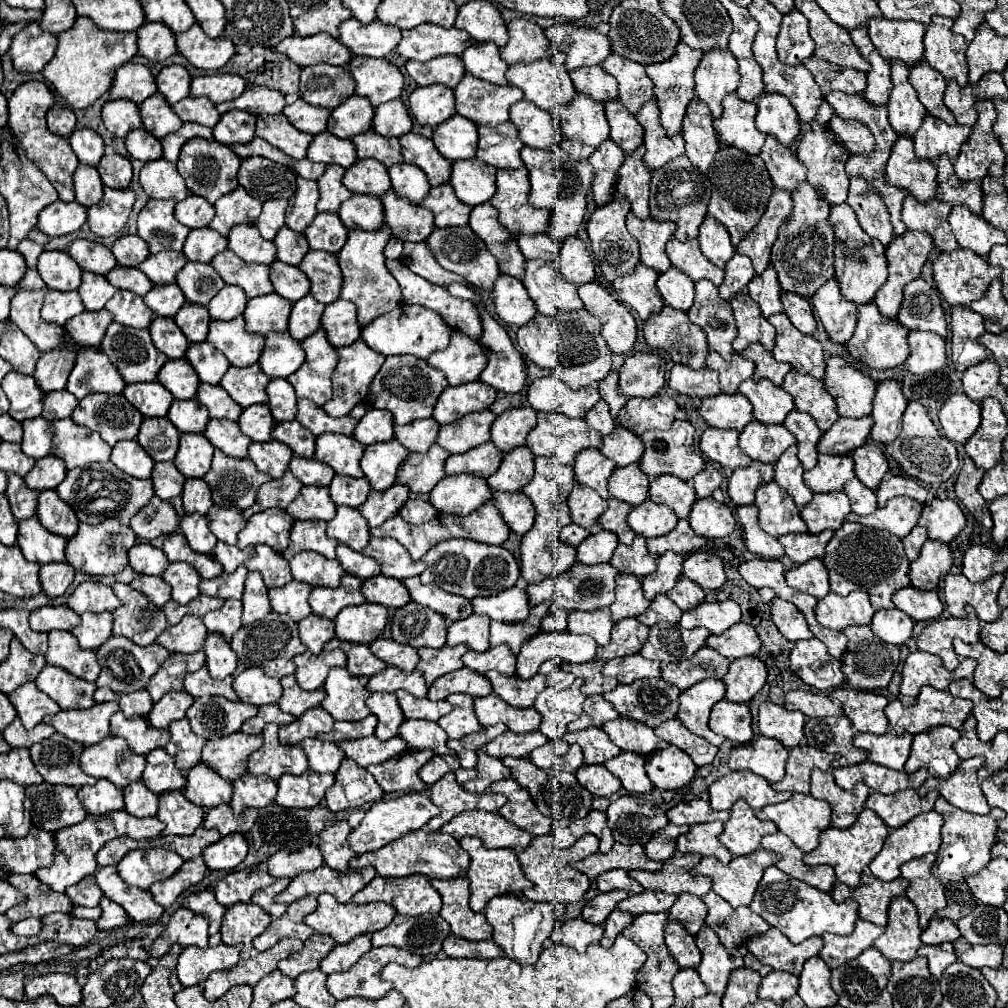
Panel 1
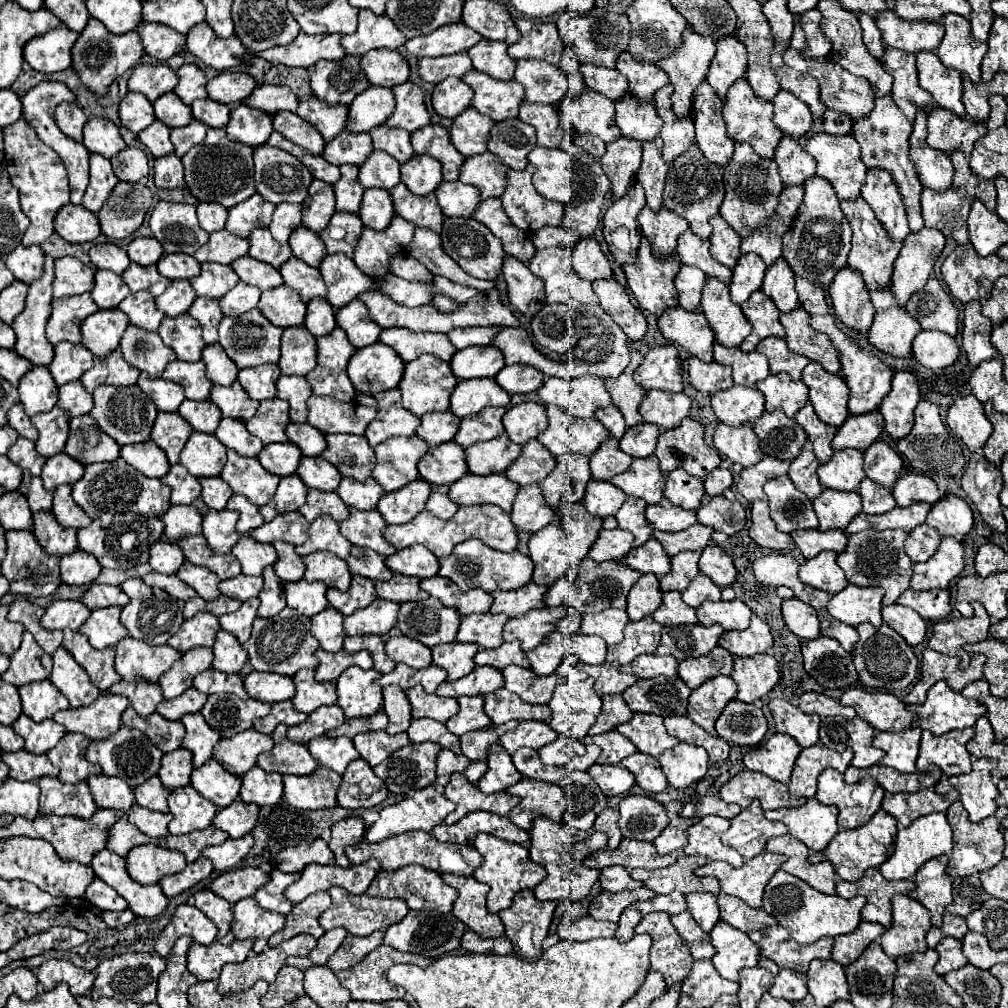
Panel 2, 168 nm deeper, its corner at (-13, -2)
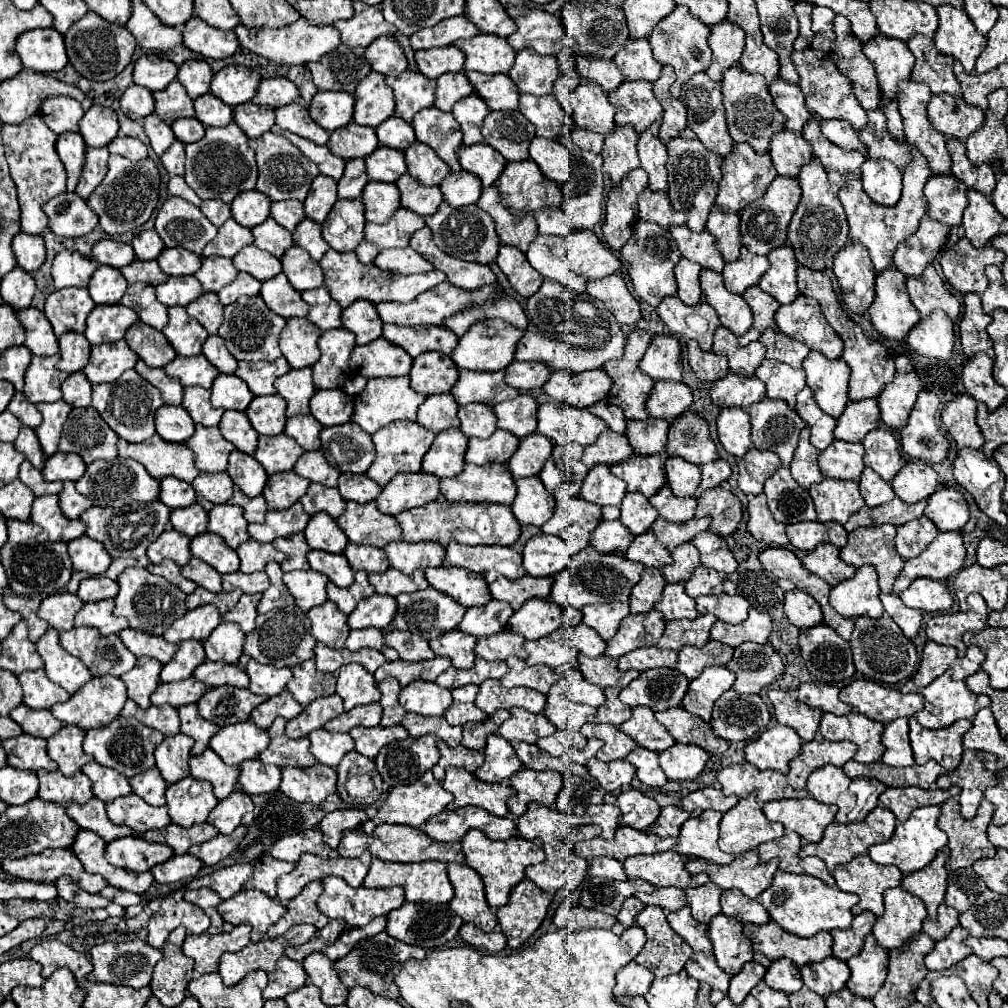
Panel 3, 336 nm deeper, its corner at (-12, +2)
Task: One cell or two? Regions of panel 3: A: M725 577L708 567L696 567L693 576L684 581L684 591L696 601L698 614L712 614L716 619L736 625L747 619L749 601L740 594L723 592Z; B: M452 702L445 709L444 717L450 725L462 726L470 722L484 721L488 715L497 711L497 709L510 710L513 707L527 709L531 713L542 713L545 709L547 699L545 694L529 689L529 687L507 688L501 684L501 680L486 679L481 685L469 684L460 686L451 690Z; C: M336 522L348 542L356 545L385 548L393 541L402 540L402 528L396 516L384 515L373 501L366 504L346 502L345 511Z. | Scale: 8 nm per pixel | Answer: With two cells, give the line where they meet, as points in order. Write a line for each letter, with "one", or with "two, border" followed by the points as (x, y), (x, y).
A: two, border (723, 593), (703, 594), (695, 599)
B: two, border (478, 686), (474, 703), (487, 716)
C: one

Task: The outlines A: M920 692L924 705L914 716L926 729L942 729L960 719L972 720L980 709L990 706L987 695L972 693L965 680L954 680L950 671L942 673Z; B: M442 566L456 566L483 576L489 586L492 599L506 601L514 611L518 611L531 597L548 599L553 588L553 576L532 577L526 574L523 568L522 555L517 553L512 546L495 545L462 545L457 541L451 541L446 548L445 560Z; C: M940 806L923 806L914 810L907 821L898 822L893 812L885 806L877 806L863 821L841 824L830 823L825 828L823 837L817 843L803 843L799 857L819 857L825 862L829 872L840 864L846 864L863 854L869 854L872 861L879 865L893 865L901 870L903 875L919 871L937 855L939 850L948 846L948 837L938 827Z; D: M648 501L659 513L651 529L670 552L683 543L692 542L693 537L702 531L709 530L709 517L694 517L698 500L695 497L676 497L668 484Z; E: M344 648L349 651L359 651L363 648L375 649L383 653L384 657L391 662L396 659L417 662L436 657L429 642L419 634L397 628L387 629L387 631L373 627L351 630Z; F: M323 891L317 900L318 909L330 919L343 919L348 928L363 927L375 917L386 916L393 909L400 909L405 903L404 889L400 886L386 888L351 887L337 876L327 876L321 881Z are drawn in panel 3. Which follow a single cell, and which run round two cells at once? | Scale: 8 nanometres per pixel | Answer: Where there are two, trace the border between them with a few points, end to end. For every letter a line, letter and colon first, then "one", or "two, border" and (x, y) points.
A: one
B: two, border (525, 574), (514, 580), (499, 576), (488, 584)
C: two, border (898, 822), (890, 837), (883, 842), (873, 844), (866, 851), (867, 853)
D: two, border (659, 516), (673, 522), (683, 522), (693, 517)
E: two, border (385, 631), (383, 634), (384, 641), (396, 650), (400, 658)
F: one

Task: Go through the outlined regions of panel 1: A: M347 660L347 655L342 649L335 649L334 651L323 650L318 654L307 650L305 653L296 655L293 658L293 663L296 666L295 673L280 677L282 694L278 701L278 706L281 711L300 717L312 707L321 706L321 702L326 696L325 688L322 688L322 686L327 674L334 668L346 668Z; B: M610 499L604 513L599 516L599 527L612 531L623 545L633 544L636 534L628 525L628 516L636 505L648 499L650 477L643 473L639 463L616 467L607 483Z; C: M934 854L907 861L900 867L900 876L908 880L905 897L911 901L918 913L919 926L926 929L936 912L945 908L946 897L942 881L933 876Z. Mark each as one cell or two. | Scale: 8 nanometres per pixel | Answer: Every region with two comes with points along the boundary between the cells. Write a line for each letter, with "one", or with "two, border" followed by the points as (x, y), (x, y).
A: two, border (294, 673), (295, 680), (306, 690), (321, 688)
B: two, border (610, 498), (613, 497), (627, 502), (634, 507)
C: one

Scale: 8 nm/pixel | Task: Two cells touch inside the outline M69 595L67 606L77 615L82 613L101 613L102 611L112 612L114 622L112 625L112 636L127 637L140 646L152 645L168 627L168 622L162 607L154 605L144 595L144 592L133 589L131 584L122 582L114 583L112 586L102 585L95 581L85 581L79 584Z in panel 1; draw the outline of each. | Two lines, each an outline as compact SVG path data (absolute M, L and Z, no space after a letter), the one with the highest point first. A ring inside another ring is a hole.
M92 580L79 584L74 590L69 595L66 605L80 616L86 612L112 612L122 604L119 597L115 596L112 586L102 585Z
M122 582L112 585L115 596L122 601L112 611L112 636L127 637L140 646L152 645L168 627L162 607L154 605L144 592Z

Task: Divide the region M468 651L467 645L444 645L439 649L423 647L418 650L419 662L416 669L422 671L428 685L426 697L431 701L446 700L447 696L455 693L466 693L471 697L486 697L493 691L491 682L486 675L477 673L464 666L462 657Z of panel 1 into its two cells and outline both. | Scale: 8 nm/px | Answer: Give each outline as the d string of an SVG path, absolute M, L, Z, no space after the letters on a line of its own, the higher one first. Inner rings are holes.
M444 645L439 649L423 647L418 650L419 662L416 669L422 671L428 686L446 673L463 668L462 657L468 651L467 645Z
M463 666L457 671L438 677L428 686L426 697L431 701L446 700L447 696L455 693L466 693L471 697L486 697L493 691L491 682L486 675Z

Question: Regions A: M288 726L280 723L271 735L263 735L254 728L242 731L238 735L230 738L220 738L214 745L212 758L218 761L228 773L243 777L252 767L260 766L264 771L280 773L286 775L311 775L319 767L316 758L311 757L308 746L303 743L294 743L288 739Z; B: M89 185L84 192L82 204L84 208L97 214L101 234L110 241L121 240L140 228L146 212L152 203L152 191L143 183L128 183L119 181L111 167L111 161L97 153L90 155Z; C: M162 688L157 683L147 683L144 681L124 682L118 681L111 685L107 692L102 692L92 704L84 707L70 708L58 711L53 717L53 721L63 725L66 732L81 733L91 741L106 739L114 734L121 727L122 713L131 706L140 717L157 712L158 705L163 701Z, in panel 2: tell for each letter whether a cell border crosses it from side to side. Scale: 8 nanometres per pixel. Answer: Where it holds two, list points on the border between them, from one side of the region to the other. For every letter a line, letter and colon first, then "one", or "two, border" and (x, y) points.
A: two, border (271, 735), (273, 745), (257, 758), (257, 765)
B: two, border (119, 181), (111, 189), (108, 200), (97, 213)
C: two, border (106, 692), (122, 694), (129, 700), (130, 705)

